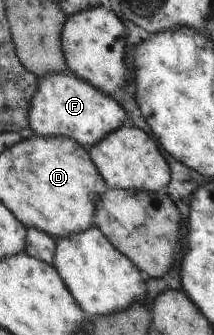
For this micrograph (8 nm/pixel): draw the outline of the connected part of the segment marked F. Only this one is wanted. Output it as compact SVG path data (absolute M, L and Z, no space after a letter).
M67 70L62 74L47 74L39 78L29 110L28 125L37 136L69 138L89 149L108 133L123 126L123 121L127 118L125 110L115 99L101 93L96 87Z

